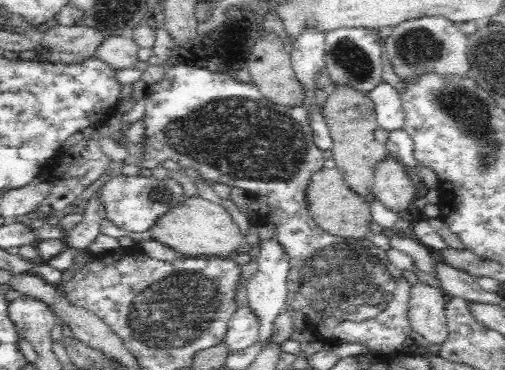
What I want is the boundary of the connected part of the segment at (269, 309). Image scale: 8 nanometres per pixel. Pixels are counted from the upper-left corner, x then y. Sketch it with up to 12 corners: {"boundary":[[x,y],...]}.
{"boundary":[[264,241],[247,281],[247,308],[262,343],[286,307],[288,256]]}

